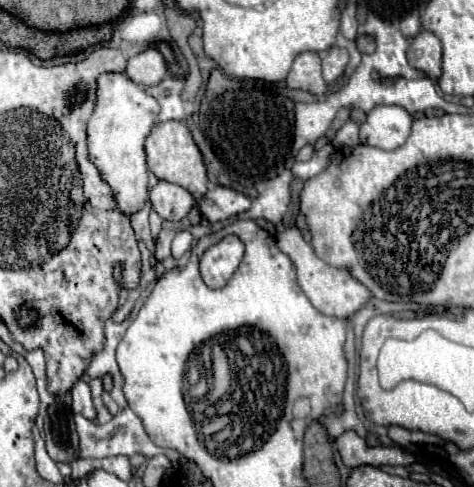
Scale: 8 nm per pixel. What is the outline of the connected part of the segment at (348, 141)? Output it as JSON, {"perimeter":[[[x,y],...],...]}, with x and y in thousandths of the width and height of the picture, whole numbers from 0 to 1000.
{"perimeter":[[[732,248],[707,277],[707,285],[698,290],[698,298],[707,306],[724,306],[724,302],[749,302],[757,294],[757,257],[749,248]]]}

